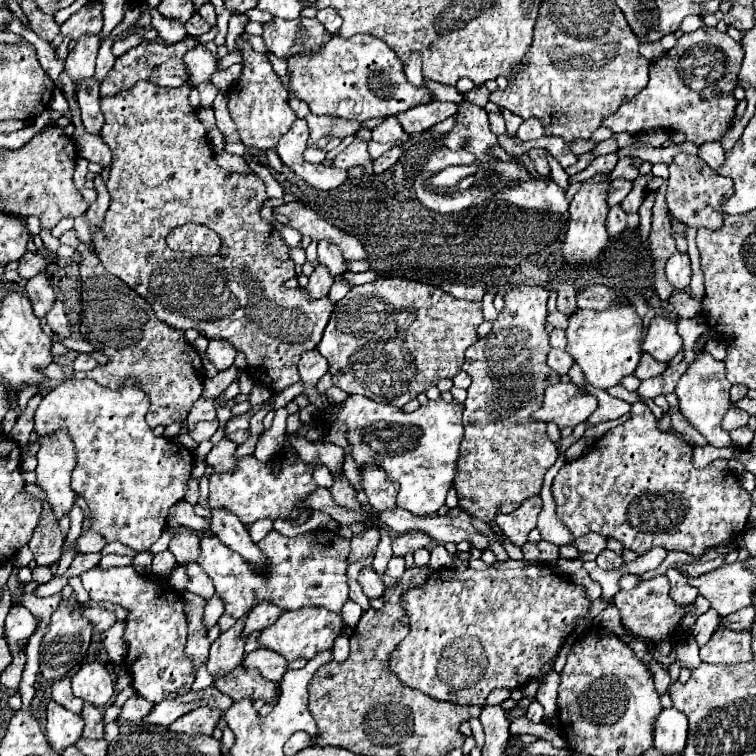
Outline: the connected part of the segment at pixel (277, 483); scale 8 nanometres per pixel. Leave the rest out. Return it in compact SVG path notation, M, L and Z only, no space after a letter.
M244 456L236 470L226 474L210 474L210 508L226 508L248 526L260 518L286 518L304 496L318 488L312 472L314 468L308 468L302 460L284 460L282 472L272 476L268 464L258 462L254 456Z

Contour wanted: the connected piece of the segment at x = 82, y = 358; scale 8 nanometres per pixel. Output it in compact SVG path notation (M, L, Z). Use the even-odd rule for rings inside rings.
M78 354L78 358L74 360L74 370L76 372L88 372L88 370L92 370L92 368L96 368L96 360L92 360L88 354Z

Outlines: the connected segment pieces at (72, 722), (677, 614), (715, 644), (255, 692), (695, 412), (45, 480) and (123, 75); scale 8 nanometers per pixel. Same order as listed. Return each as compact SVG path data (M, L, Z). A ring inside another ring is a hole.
M54 700L48 702L48 712L46 712L48 724L46 724L46 736L50 746L56 752L62 752L70 744L74 744L84 728L84 720L80 714L74 714L66 710L64 706L56 704Z
M658 576L652 580L642 582L640 586L636 586L634 590L620 590L614 596L614 606L620 610L622 616L622 626L636 638L646 640L650 644L660 644L664 640L668 640L670 636L676 638L676 632L682 624L682 618L694 610L694 604L688 604L688 608L680 608L680 604L676 604L670 596L670 582L666 576Z
M718 626L708 644L700 648L702 662L708 664L740 664L754 658L754 652L750 648L750 630L730 630L724 626Z
M238 666L228 676L230 678L220 676L220 680L216 680L216 688L226 696L230 696L232 700L240 700L248 696L250 700L262 698L270 706L278 704L278 696L280 696L278 684L264 680L256 670L244 670L242 666Z
M706 352L696 356L694 364L682 374L682 378L678 380L678 386L676 386L678 408L684 414L684 418L688 420L688 424L692 424L708 440L708 444L720 446L720 448L732 444L728 432L722 430L722 426L720 426L726 410L730 408L730 388L732 388L732 384L726 378L724 364L714 360Z
M64 430L38 442L38 484L44 490L46 500L54 510L54 516L62 518L72 510L76 498L76 492L72 492L70 488L70 474L76 464L74 444Z
M186 36L184 40L176 42L176 44L164 44L164 42L140 42L136 48L130 48L128 52L124 52L122 56L116 58L114 68L106 74L104 82L100 84L100 96L116 96L128 88L134 88L136 82L140 80L148 80L152 84L158 86L166 86L166 88L176 88L188 82L186 76L186 64L184 64L184 52L188 52L188 48L194 48L198 42L198 38L194 36Z

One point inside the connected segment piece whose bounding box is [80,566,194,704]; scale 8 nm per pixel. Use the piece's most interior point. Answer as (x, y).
(155, 633)

